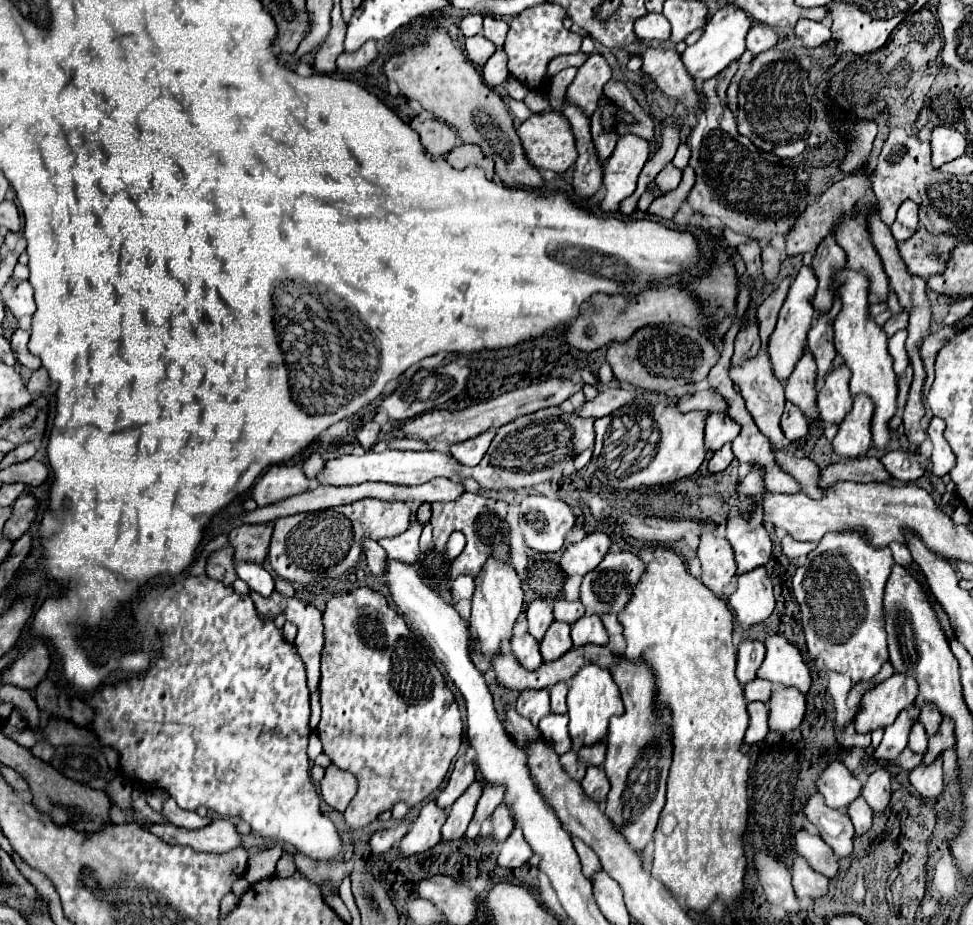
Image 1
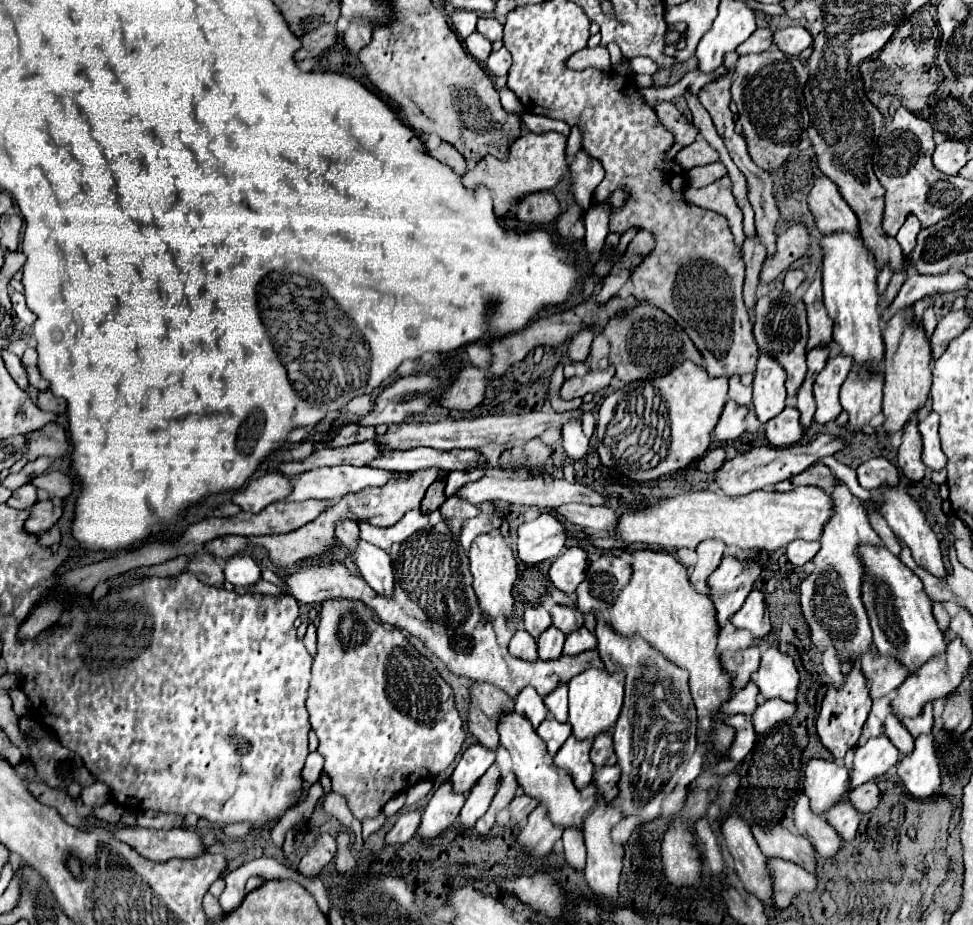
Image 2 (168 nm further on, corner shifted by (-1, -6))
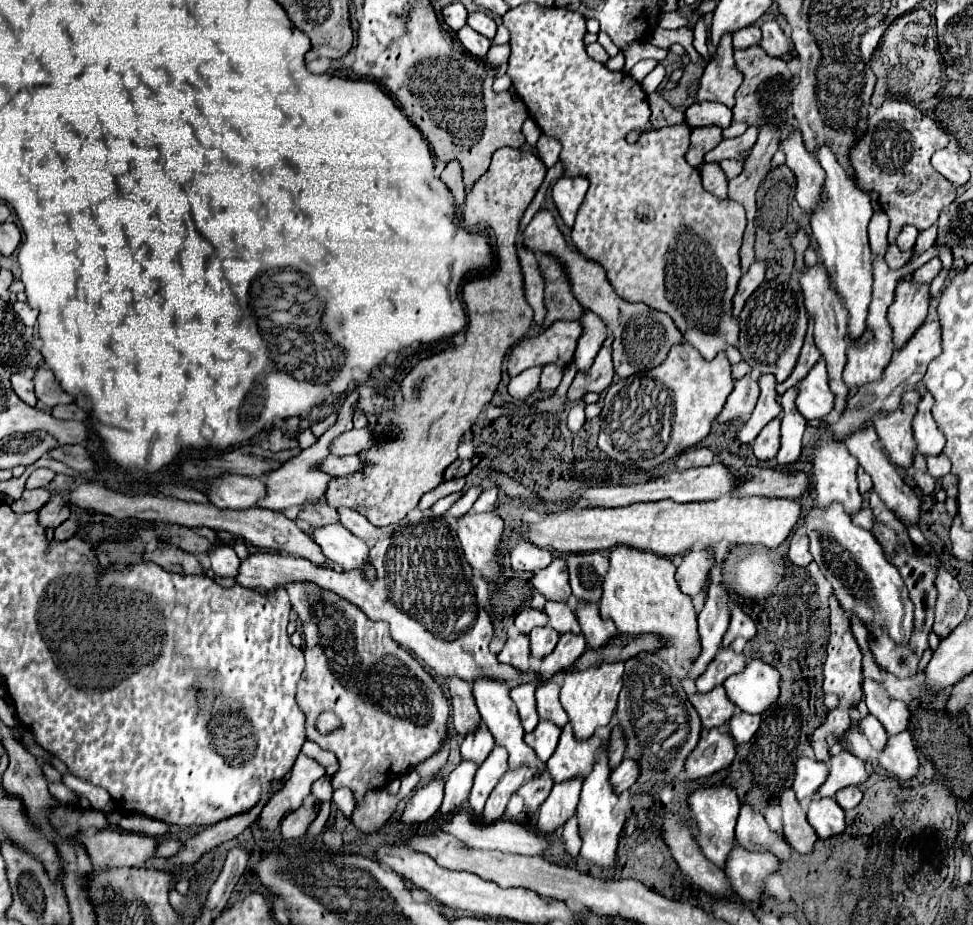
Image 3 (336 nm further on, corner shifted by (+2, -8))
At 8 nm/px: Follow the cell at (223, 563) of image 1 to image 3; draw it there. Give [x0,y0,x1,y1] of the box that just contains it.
[143,547,203,575]

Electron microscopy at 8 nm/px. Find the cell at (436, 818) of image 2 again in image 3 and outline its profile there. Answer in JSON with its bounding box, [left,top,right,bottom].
[441,761,477,813]

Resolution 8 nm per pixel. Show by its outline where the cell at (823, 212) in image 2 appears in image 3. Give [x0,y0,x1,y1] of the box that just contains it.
[781,127,825,213]

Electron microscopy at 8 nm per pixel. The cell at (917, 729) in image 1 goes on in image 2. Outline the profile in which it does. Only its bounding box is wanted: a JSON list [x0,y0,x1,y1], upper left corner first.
[884,715,914,755]

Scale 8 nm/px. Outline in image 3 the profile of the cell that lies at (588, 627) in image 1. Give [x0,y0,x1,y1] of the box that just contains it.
[537,633,585,683]

